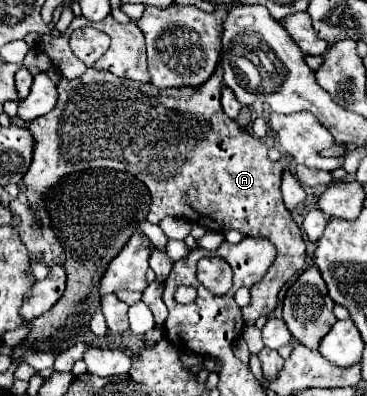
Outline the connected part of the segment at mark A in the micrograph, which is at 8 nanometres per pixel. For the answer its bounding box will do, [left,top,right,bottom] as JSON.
[20,67,306,325]

